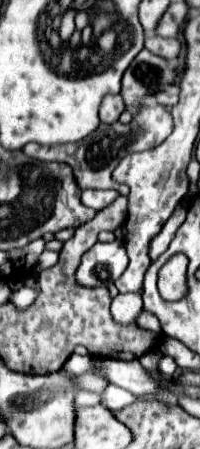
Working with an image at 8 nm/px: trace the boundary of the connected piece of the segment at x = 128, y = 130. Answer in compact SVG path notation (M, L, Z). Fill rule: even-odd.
M143 104L129 124L119 124L119 122L109 124L109 126L101 124L87 138L83 138L79 142L71 142L71 144L41 146L41 144L31 142L23 148L23 152L31 158L37 158L37 160L53 160L53 162L71 164L73 174L75 174L77 184L79 184L81 190L85 190L85 188L113 188L121 196L127 196L129 194L127 186L117 184L111 178L111 172L119 164L119 160L123 156L127 156L129 150L151 150L151 148L159 146L171 132L173 132L173 118L171 118L169 108L161 106L161 104Z

